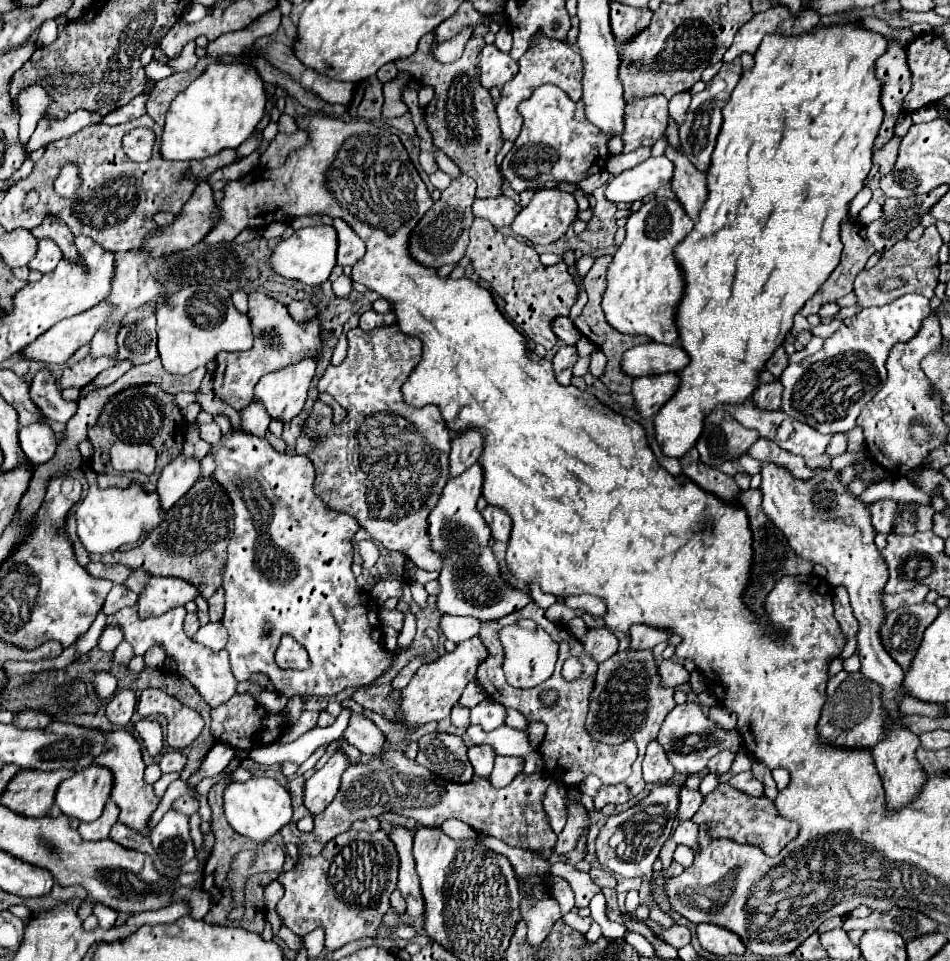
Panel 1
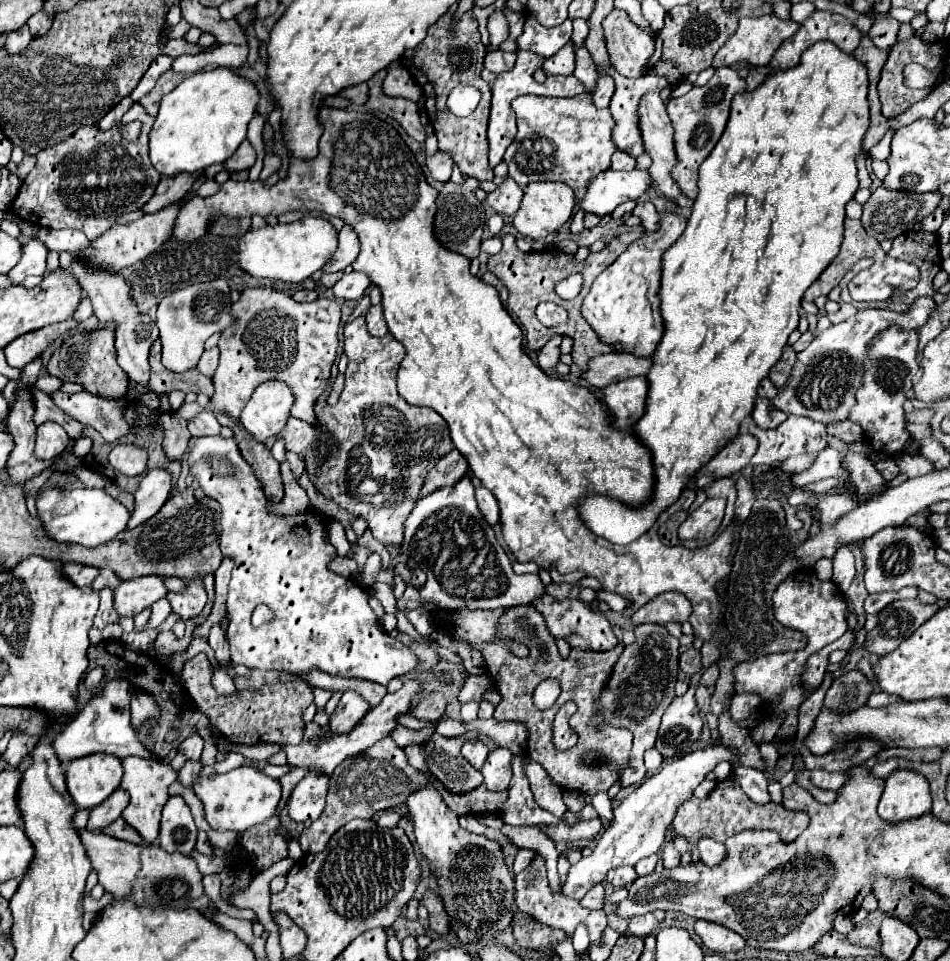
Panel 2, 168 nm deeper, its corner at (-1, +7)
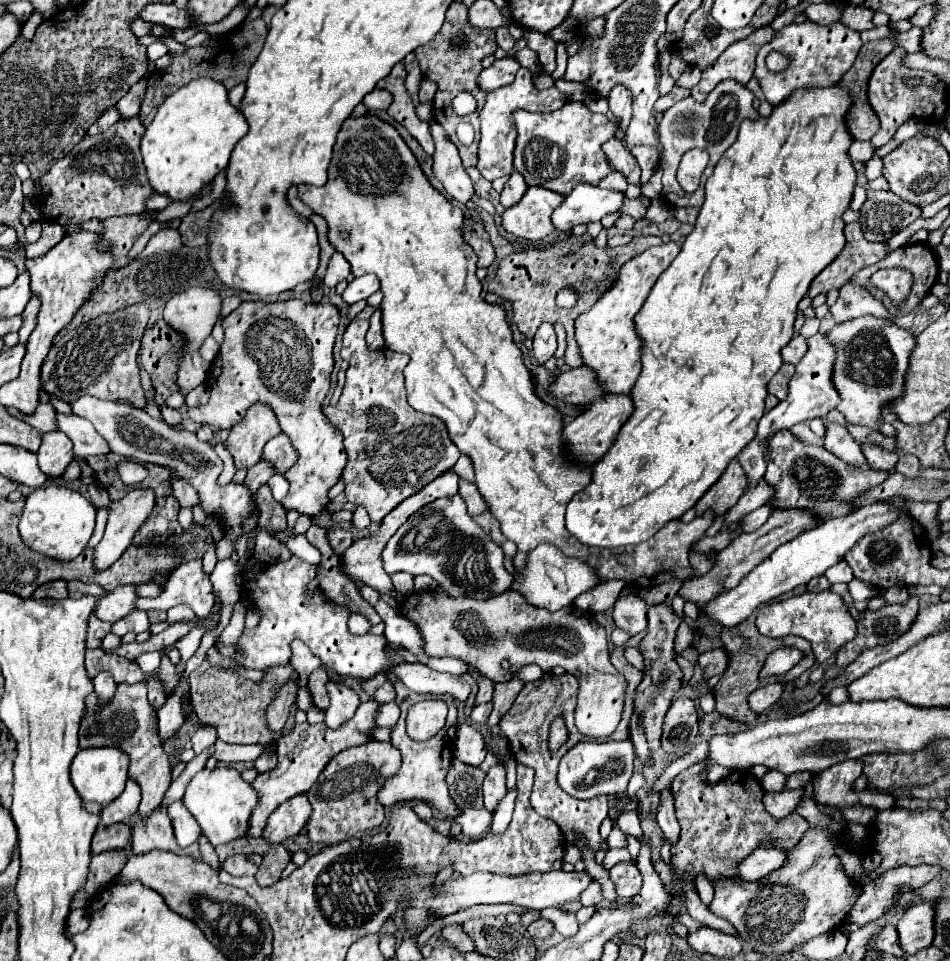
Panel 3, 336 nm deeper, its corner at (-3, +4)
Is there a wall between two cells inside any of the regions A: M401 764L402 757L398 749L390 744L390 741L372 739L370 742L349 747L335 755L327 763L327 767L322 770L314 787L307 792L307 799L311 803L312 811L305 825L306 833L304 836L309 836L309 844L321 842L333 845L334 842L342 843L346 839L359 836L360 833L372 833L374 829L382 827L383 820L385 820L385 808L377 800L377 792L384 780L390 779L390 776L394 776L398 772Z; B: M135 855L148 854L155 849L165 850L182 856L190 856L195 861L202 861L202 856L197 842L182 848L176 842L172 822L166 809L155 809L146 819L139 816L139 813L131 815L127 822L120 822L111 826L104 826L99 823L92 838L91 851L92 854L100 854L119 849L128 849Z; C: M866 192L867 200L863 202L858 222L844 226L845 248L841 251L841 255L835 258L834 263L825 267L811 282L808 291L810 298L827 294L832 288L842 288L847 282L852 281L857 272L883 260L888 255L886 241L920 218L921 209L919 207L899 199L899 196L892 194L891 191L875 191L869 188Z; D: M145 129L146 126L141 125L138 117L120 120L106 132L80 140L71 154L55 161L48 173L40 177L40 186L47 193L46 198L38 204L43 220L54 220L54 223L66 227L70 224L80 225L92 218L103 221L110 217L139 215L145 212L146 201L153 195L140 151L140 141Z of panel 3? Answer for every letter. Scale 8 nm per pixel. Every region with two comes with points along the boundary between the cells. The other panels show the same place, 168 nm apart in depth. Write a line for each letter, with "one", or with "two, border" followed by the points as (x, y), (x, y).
A: one
B: two, border (127, 822), (131, 830), (129, 847)
C: two, border (858, 220), (862, 234), (867, 240), (885, 242)
D: one

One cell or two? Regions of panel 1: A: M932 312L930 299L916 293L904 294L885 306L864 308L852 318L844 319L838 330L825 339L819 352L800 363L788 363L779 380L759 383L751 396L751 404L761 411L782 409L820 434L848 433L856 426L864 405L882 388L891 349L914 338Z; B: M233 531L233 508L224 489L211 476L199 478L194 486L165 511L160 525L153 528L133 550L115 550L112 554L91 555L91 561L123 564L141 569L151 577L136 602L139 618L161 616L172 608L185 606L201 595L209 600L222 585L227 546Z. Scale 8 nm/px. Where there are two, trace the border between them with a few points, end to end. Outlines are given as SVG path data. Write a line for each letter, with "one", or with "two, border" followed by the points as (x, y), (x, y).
A: two, border (779, 380), (782, 386), (781, 408)
B: two, border (151, 577), (156, 575), (181, 578), (188, 581), (199, 594)

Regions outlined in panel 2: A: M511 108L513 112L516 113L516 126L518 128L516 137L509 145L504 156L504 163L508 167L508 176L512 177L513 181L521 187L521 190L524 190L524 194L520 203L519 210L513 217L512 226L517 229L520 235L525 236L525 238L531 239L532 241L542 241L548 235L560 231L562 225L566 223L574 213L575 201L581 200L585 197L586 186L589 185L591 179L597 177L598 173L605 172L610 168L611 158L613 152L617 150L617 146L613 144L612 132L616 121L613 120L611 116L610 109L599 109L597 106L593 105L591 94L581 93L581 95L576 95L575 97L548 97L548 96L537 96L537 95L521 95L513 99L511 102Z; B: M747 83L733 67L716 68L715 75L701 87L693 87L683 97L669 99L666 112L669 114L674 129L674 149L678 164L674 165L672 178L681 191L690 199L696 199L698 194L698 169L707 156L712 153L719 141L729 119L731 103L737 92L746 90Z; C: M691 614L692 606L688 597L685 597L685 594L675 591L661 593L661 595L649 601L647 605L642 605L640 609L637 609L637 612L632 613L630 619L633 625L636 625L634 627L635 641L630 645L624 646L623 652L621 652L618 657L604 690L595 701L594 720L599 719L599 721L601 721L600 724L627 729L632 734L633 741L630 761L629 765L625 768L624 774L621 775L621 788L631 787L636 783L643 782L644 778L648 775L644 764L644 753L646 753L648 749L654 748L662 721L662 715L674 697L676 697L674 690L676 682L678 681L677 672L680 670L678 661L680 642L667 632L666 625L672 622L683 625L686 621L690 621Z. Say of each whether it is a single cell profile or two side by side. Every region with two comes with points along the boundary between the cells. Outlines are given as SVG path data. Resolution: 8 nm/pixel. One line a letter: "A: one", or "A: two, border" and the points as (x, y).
A: two, border (524, 189), (533, 181), (558, 180), (564, 182), (572, 190), (576, 199)
B: one
C: two, border (636, 625), (648, 622), (661, 624), (665, 627)

